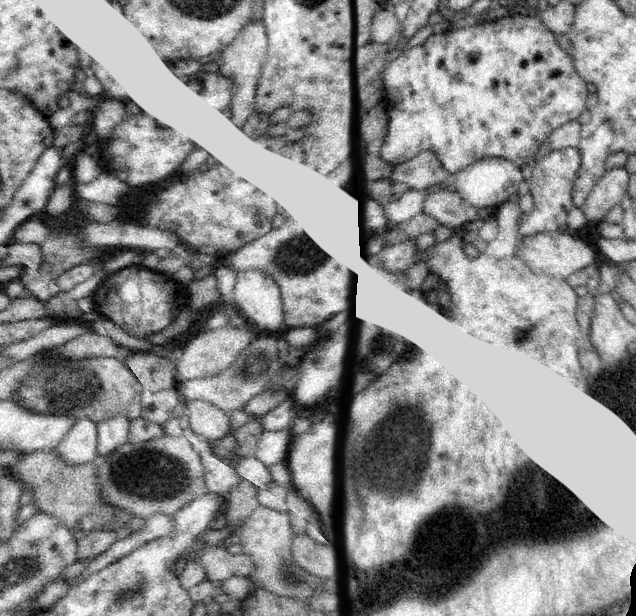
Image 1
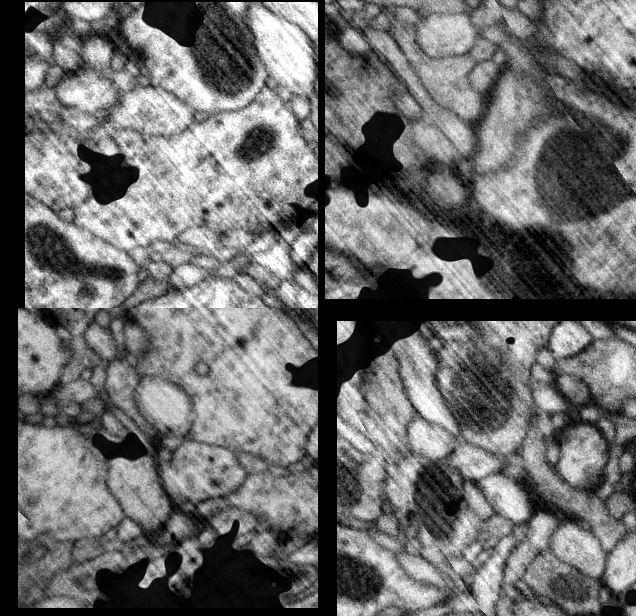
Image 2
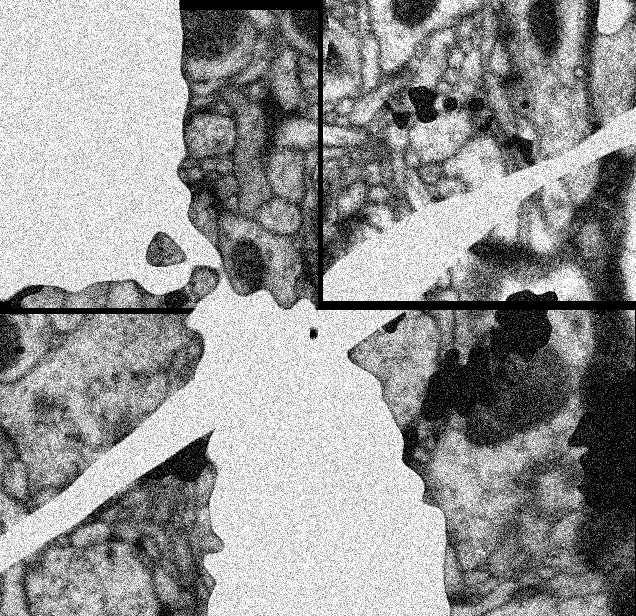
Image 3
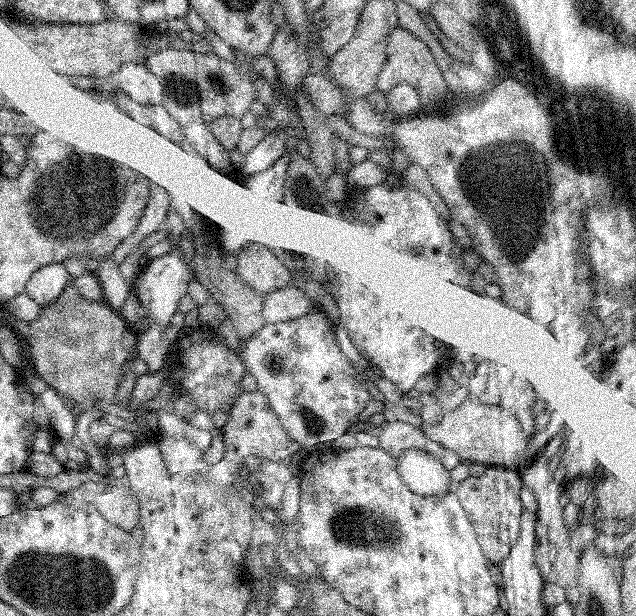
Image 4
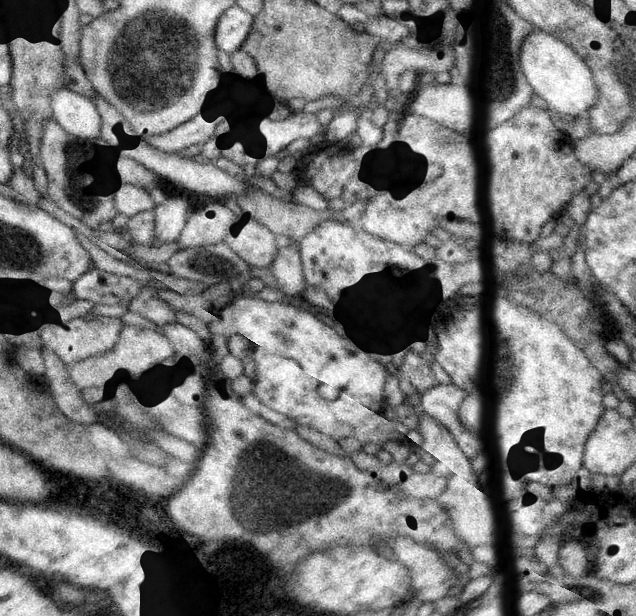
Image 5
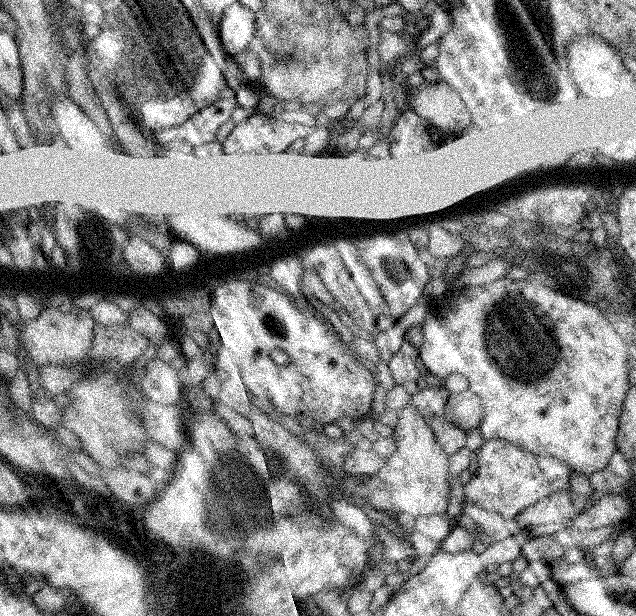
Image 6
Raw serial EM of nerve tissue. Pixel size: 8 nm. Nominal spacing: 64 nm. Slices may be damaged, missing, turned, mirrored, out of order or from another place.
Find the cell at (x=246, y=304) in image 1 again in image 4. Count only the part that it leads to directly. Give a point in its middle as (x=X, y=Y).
(x=287, y=306)

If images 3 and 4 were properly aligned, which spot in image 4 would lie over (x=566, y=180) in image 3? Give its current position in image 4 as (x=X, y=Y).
(x=454, y=9)

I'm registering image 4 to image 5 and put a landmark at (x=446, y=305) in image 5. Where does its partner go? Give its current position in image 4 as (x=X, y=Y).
(x=305, y=461)

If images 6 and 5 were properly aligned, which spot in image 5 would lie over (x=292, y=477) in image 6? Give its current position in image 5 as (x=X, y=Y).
(x=337, y=505)

